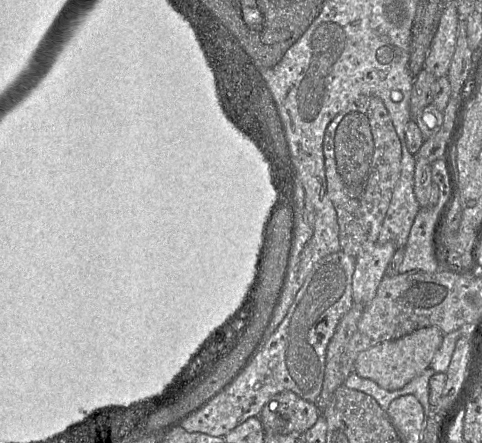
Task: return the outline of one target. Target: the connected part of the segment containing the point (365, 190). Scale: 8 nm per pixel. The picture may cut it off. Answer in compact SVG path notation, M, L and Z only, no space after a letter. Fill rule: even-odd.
M360 96L339 112L326 128L323 152L327 193L337 212L341 250L357 258L377 244L401 174L402 147L383 101Z

